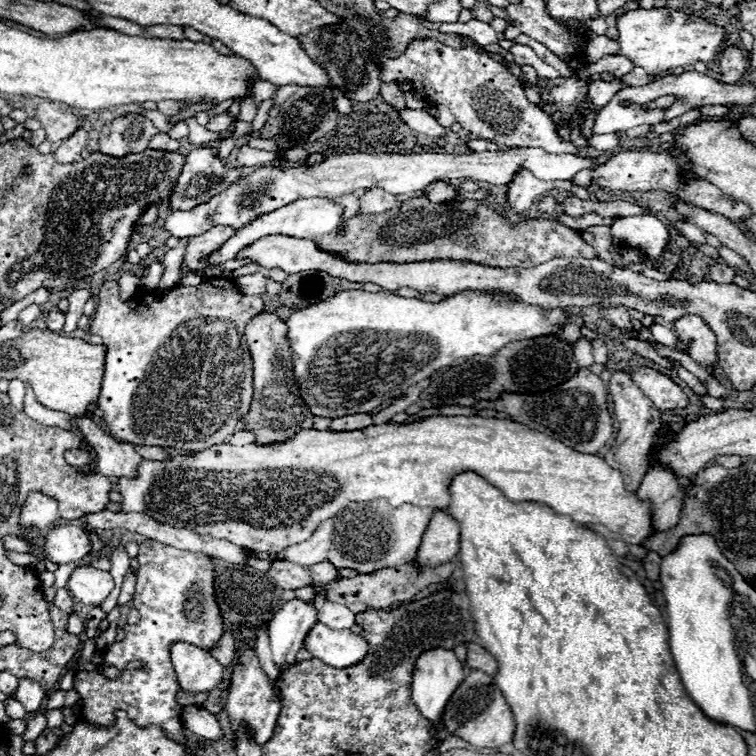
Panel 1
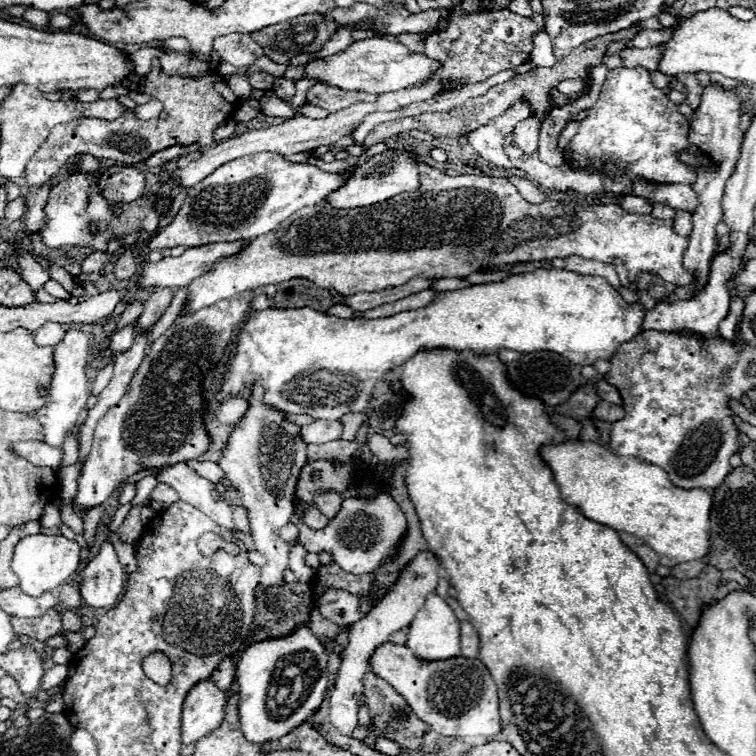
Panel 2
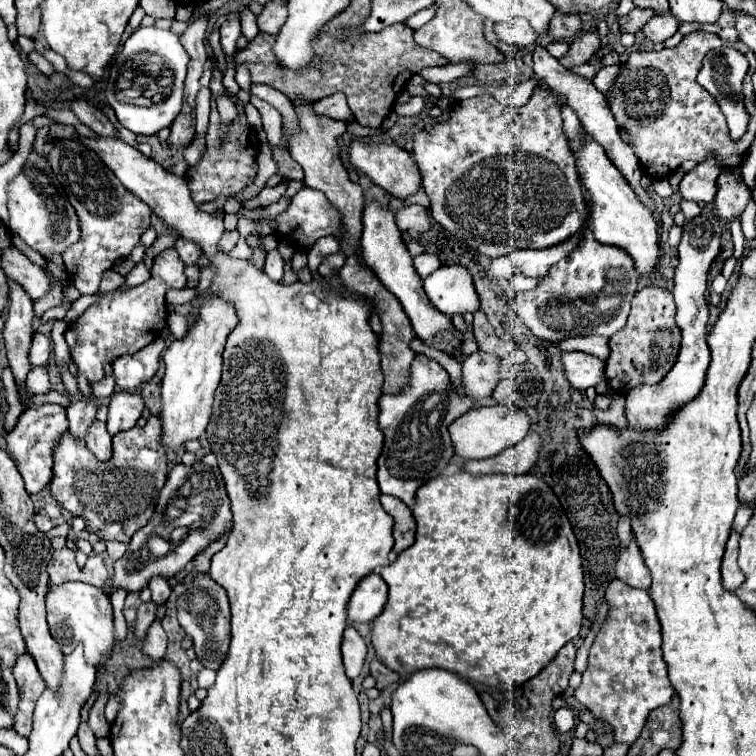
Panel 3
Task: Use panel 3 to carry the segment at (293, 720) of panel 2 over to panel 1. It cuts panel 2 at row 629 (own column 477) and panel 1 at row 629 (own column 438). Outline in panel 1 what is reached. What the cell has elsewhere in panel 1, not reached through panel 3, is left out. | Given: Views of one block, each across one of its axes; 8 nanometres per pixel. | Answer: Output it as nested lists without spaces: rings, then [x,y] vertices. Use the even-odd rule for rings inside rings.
[[[302,600],[286,602],[268,624],[272,660],[276,664],[298,664],[296,654],[304,646],[304,638],[316,624],[316,612]]]

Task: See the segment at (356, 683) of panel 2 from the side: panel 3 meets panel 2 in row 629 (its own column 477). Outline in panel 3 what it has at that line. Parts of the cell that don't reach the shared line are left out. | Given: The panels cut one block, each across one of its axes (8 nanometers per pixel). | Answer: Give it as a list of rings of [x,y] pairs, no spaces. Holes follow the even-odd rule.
[[[474,352],[462,362],[462,390],[474,402],[492,396],[500,376],[500,362],[486,352]]]

